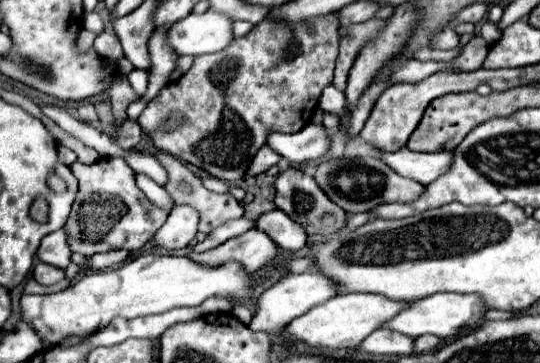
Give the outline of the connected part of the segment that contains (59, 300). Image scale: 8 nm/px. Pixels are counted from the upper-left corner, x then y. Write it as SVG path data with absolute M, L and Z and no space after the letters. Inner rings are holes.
M142 253L140 257L124 263L120 269L106 273L90 273L74 281L68 289L50 295L22 295L18 321L30 323L40 341L58 345L62 339L76 335L86 337L102 329L120 315L126 319L164 313L174 307L194 307L204 299L220 295L230 299L248 299L252 293L250 275L240 271L236 263L222 267L196 265L188 257Z

